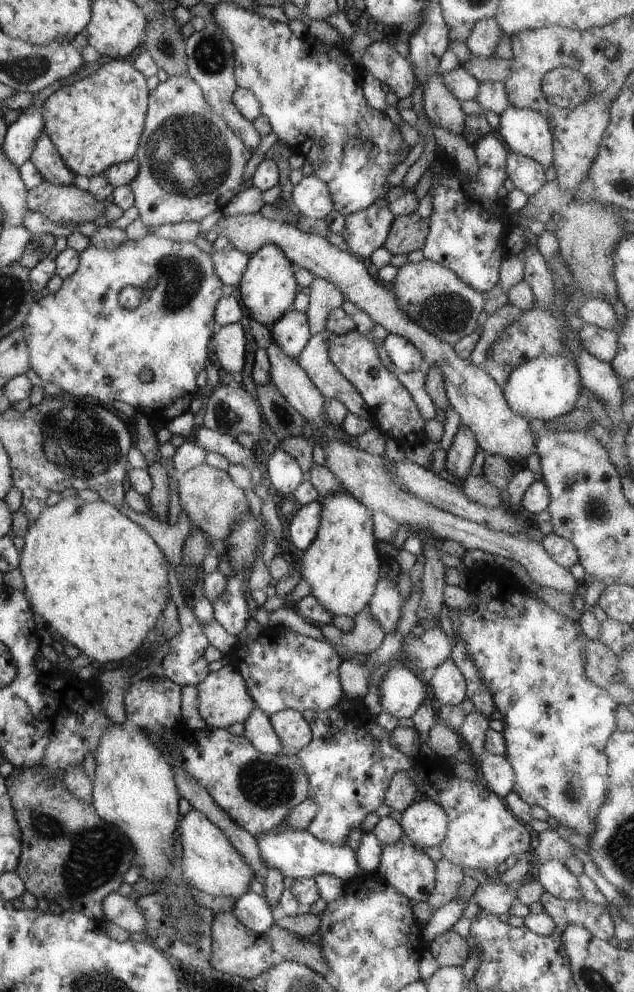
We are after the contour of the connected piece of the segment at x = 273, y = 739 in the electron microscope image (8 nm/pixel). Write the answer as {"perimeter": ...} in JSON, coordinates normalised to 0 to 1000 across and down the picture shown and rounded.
{"perimeter":[[[404,713],[401,718],[385,728],[385,741],[410,759],[438,762],[456,759],[429,735],[424,722]]]}

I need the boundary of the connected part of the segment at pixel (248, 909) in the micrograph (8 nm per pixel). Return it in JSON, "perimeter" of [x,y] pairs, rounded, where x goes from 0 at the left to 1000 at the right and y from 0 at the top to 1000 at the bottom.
{"perimeter":[[[397,898],[379,903],[366,921],[379,931],[385,931],[394,939],[413,944],[432,932],[432,919],[420,905]]]}

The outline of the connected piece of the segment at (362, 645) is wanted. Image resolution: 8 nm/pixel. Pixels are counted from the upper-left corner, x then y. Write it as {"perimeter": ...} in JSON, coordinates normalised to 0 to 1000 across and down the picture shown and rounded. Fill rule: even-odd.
{"perimeter":[[[584,613],[565,617],[558,621],[558,633],[552,637],[538,637],[524,628],[505,629],[502,633],[508,635],[513,646],[530,651],[539,651],[546,659],[585,659],[596,655],[606,647],[609,639],[603,637],[603,631],[584,621]]]}

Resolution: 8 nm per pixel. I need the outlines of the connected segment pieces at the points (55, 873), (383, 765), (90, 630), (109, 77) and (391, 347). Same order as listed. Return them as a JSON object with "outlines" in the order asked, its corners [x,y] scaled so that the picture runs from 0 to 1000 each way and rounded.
{"outlines":[[[[63,768],[50,774],[22,773],[22,778],[9,784],[9,792],[25,828],[33,834],[35,857],[24,881],[38,889],[39,898],[52,901],[57,906],[90,908],[98,917],[129,919],[153,930],[162,929],[161,909],[192,891],[196,881],[211,871],[215,861],[208,847],[196,843],[196,839],[186,833],[159,827],[144,808],[132,808],[117,802],[104,794],[101,786],[73,784],[69,772]]],[[[539,700],[533,710],[527,710],[517,716],[498,718],[495,727],[489,728],[489,750],[483,750],[476,756],[465,759],[486,782],[486,804],[492,804],[502,810],[502,819],[481,837],[502,847],[514,847],[521,851],[546,851],[552,839],[568,836],[577,823],[606,811],[606,803],[621,780],[647,776],[653,766],[662,761],[659,759],[644,762],[629,758],[615,748],[617,738],[587,728],[587,723],[573,710],[558,710],[546,700]]],[[[106,497],[101,502],[85,510],[73,510],[66,514],[66,518],[54,524],[38,538],[38,550],[32,556],[32,576],[38,582],[38,597],[44,599],[47,613],[54,619],[63,620],[71,632],[77,635],[84,644],[99,643],[104,648],[118,651],[126,655],[128,659],[134,659],[161,669],[170,667],[192,667],[208,661],[215,655],[227,650],[230,645],[240,645],[241,642],[256,637],[257,617],[262,609],[268,605],[268,589],[265,586],[265,567],[249,548],[222,532],[215,526],[210,526],[202,520],[197,520],[177,510],[162,505],[134,506],[128,504],[118,497]]],[[[194,59],[164,60],[151,73],[101,86],[74,99],[68,106],[69,134],[82,141],[101,165],[121,178],[161,176],[177,167],[213,160],[233,113],[233,97],[232,80],[205,63]]],[[[614,337],[606,343],[606,351],[626,374],[653,375],[669,369],[669,361],[659,351],[634,339]]]]}

